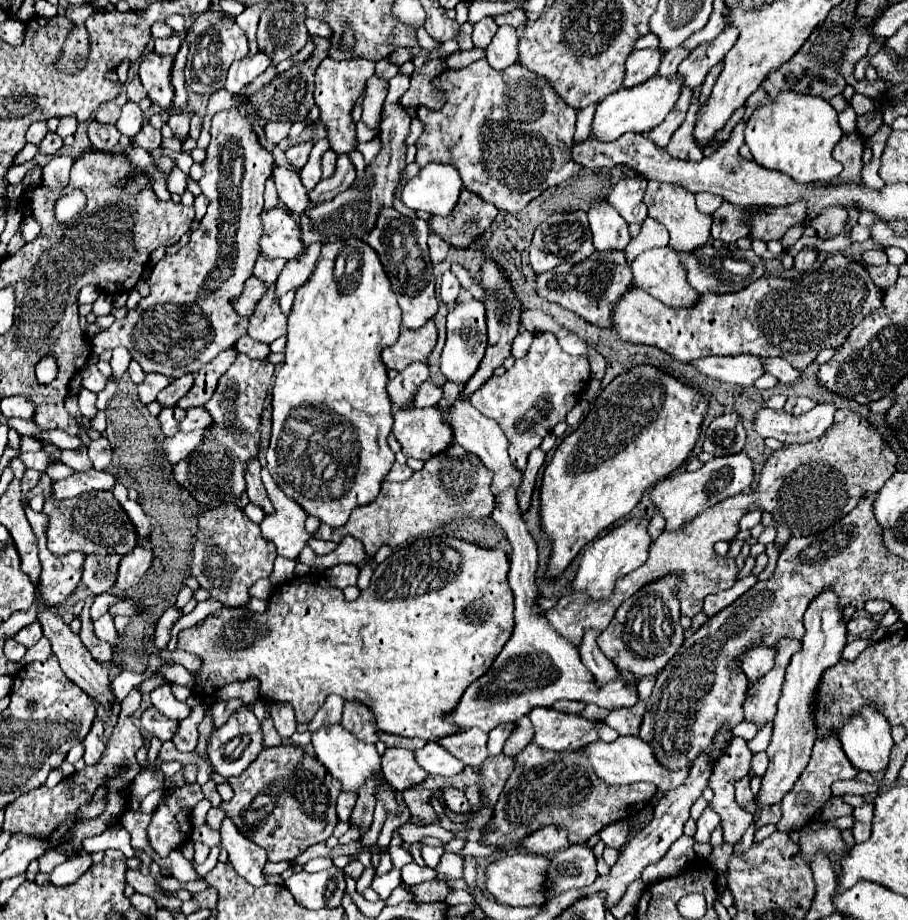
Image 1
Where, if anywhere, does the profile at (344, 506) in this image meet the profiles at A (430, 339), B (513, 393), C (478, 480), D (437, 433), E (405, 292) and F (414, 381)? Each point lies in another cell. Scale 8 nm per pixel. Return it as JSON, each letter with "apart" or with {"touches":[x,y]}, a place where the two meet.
{"A":{"touches":[387,347]},"B":"apart","C":{"touches":[354,509]},"D":{"touches":[393,420]},"E":{"touches":[388,281]},"F":{"touches":[388,395]}}

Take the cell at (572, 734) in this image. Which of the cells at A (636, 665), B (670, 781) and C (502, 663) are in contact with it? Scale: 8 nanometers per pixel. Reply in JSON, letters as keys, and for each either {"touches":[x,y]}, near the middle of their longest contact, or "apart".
{"A":"apart","B":{"touches":[589,743]},"C":{"touches":[537,707]}}

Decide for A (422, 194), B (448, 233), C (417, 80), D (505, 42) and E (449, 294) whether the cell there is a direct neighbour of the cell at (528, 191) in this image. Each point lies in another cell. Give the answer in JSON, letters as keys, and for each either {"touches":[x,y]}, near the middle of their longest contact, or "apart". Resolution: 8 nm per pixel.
{"A":{"touches":[449,164]},"B":{"touches":[481,197]},"C":{"touches":[436,89]},"D":{"touches":[498,69]},"E":"apart"}

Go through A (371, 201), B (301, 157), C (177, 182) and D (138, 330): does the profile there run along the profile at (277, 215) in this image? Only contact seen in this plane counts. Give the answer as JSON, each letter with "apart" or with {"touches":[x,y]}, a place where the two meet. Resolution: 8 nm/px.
{"A":{"touches":[297,223]},"B":"apart","C":"apart","D":{"touches":[261,232]}}

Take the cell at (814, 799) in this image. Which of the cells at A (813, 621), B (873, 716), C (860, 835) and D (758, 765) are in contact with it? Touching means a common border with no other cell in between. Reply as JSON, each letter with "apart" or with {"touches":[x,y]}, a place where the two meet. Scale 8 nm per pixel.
{"A":{"touches":[800,774]},"B":{"touches":[846,754]},"C":"apart","D":"apart"}

